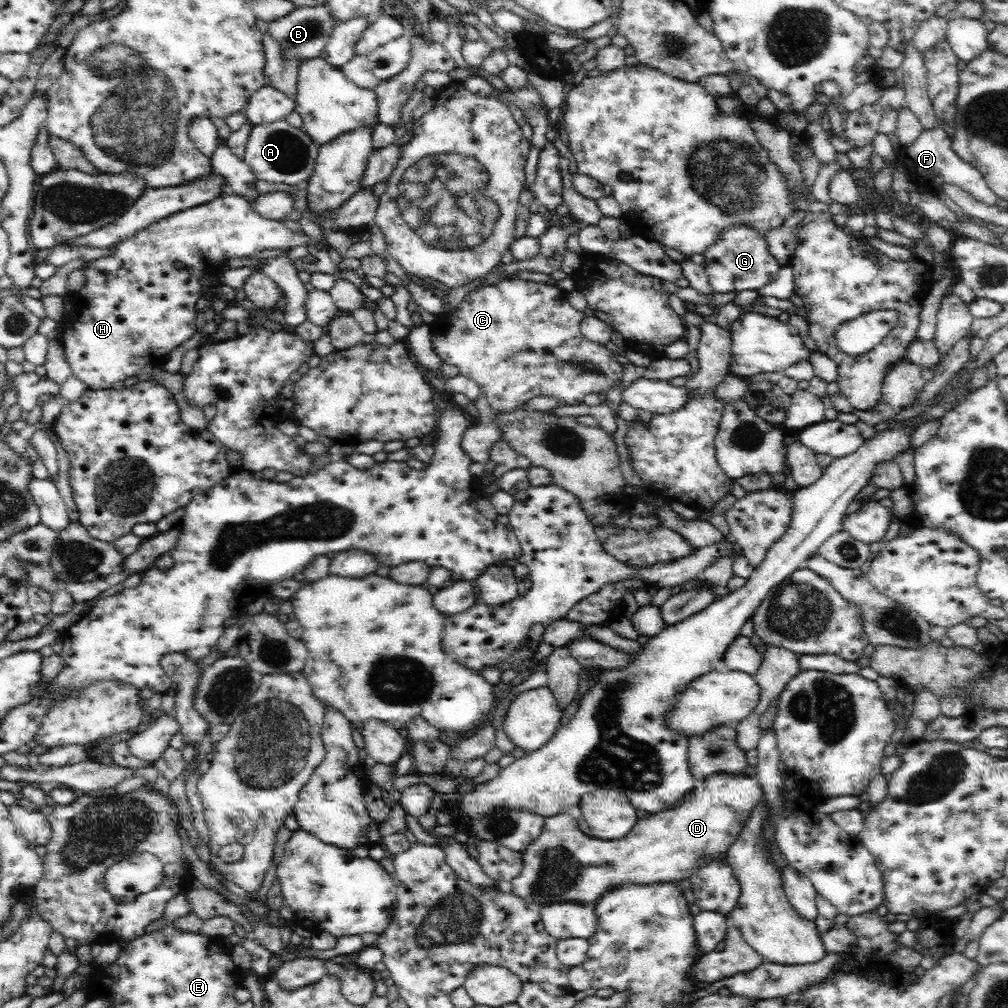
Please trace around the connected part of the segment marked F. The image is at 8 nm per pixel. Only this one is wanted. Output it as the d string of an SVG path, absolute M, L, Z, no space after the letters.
M938 125L932 128L923 128L922 132L915 136L912 144L897 145L896 162L899 168L903 168L909 179L917 189L925 188L928 193L936 194L943 192L946 184L956 185L960 190L968 192L972 198L982 201L987 205L994 206L998 197L988 188L980 171L963 162L953 153L951 137Z

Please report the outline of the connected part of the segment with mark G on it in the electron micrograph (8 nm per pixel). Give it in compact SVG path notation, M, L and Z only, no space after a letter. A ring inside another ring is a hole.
M732 223L719 232L712 244L709 244L702 253L704 256L703 268L712 293L760 291L760 288L776 278L781 265L778 263L778 259L770 254L766 236L766 231L740 223Z

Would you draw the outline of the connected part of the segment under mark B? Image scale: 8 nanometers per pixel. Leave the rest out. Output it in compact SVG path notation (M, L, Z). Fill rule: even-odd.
M327 2L316 6L294 7L286 16L270 21L266 29L261 32L265 57L262 70L264 84L295 100L301 64L303 61L321 57L322 51L328 46L330 34L334 32L338 23Z

